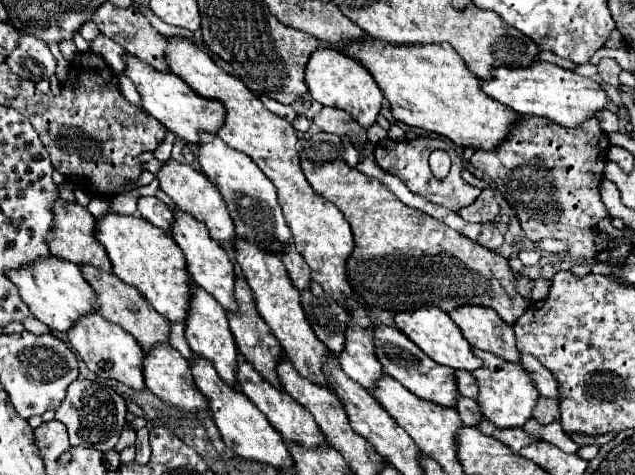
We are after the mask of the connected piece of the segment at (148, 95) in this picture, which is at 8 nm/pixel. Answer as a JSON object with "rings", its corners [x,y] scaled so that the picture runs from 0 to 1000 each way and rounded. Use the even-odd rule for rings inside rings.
{"rings":[[[202,120],[202,141],[198,141],[195,158],[202,158],[211,171],[211,179],[224,204],[227,234],[236,238],[239,246],[246,246],[261,272],[277,280],[293,301],[315,301],[315,276],[318,280],[346,276],[346,263],[356,251],[356,229],[350,225],[350,217],[340,208],[321,208],[318,200],[302,196],[302,183],[296,183],[277,158],[252,154],[214,120]]]}

